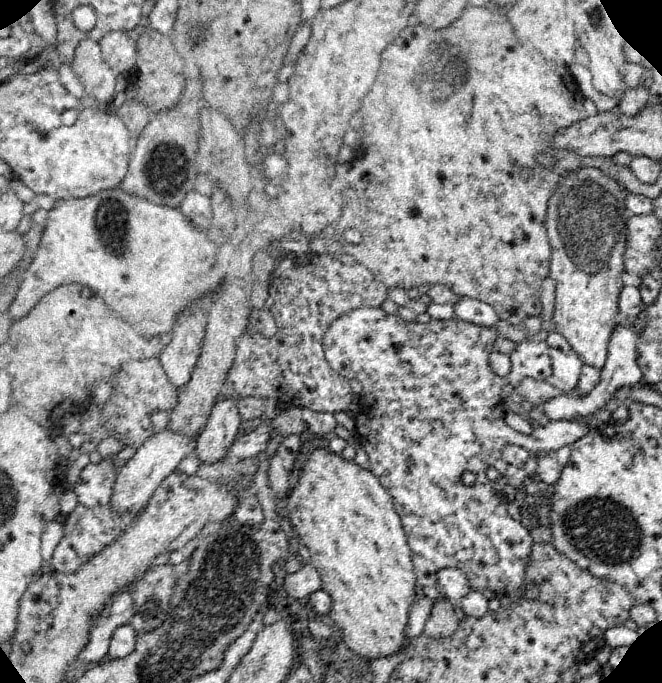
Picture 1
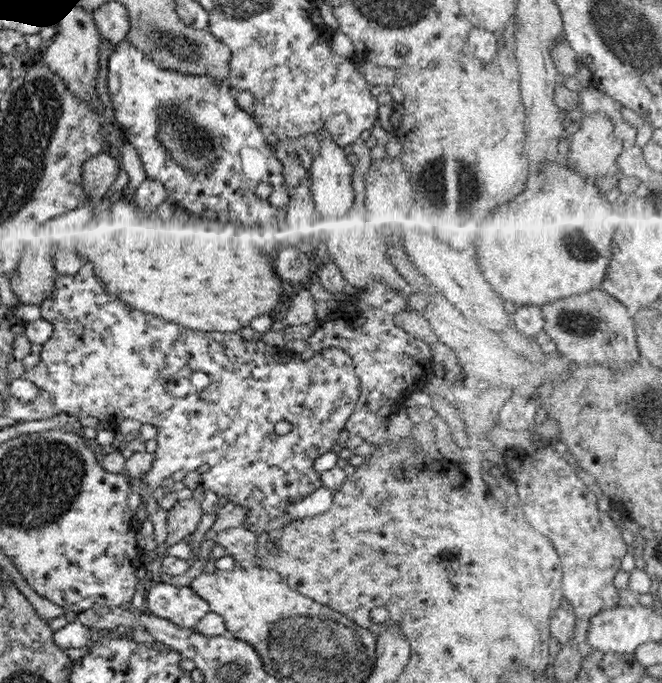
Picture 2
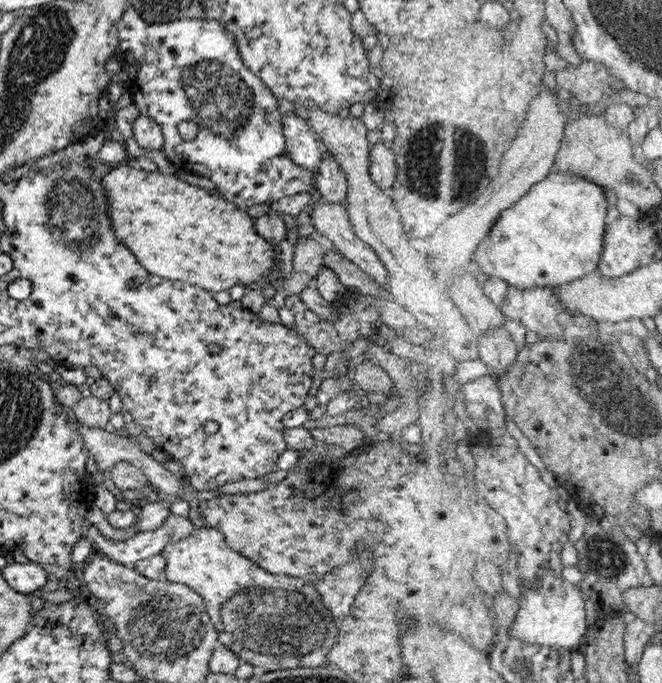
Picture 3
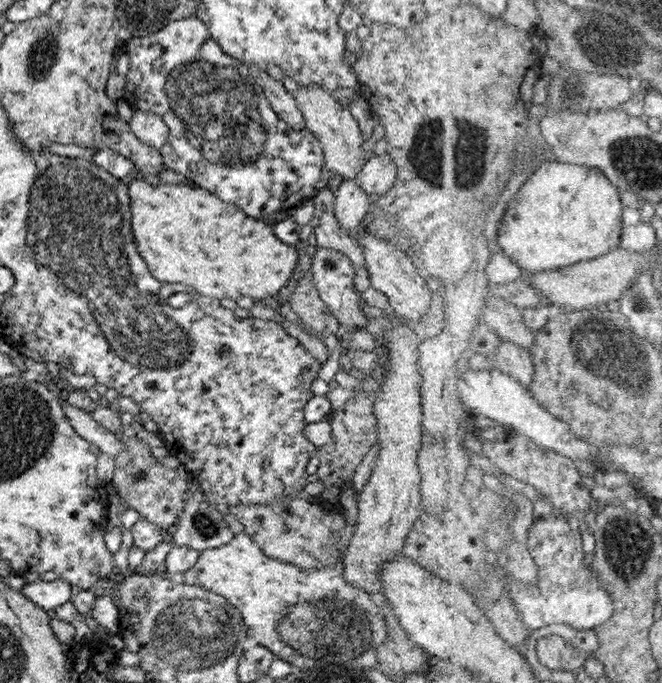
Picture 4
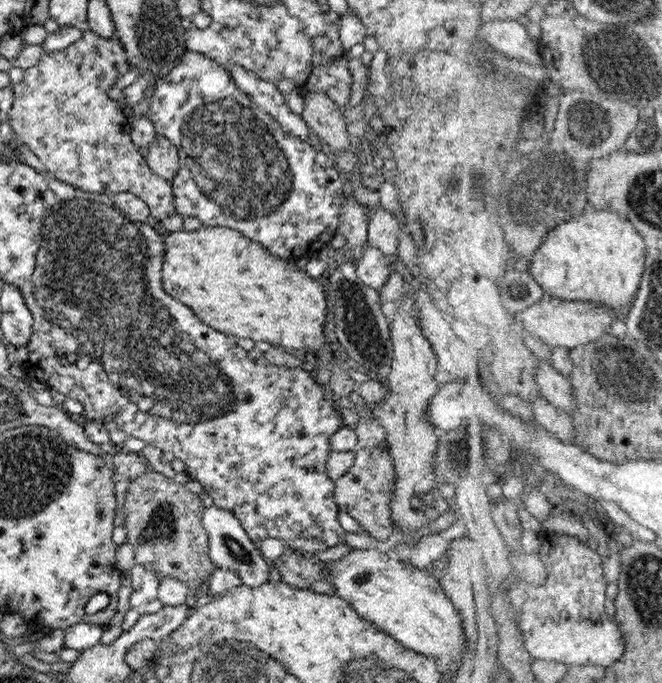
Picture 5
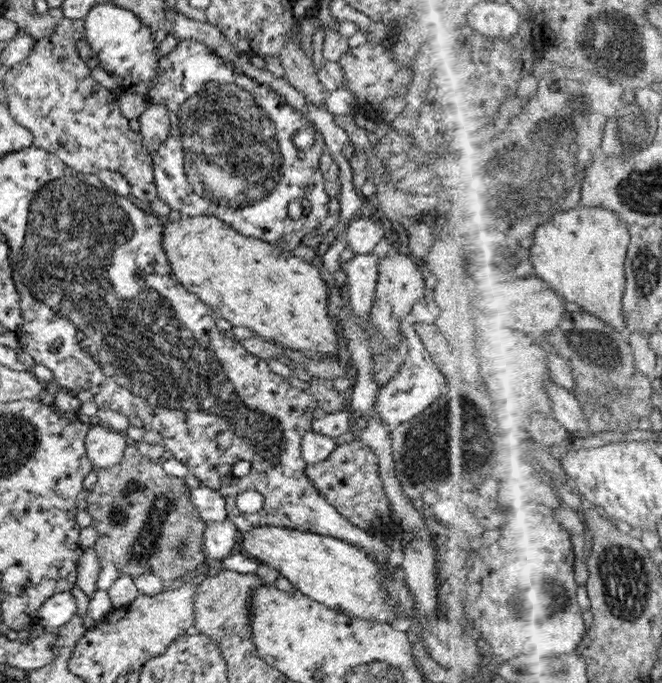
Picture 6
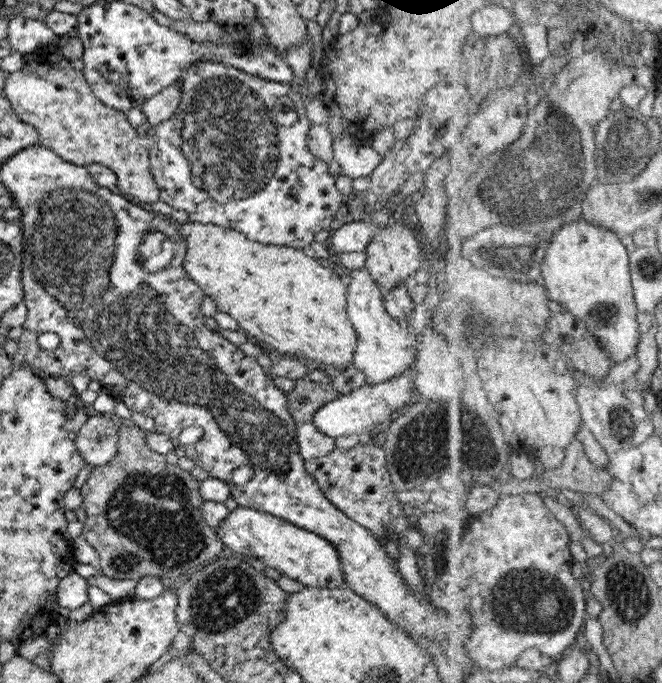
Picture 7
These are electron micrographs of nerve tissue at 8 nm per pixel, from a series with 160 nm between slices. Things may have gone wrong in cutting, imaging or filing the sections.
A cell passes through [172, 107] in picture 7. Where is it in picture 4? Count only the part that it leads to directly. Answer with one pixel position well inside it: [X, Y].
[149, 129]

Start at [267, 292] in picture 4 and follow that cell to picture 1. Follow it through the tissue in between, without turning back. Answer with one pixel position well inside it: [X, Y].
[344, 516]

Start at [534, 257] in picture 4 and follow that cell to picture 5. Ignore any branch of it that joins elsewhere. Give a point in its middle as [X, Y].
[600, 257]

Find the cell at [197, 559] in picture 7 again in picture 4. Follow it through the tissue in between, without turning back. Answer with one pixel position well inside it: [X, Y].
[157, 495]

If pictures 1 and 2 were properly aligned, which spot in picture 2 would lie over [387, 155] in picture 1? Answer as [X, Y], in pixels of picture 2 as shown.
[473, 512]

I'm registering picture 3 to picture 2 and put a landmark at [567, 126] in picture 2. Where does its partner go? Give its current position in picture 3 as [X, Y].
[568, 113]

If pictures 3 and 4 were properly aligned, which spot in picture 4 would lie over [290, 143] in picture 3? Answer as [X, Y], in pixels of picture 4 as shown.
[290, 142]

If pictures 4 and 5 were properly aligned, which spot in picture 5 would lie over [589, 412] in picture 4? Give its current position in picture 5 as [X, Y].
[613, 443]

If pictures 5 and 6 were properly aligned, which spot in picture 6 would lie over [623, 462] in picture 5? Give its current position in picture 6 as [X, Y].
[601, 447]

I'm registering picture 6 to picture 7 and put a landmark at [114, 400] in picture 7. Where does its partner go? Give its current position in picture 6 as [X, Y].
[115, 405]

